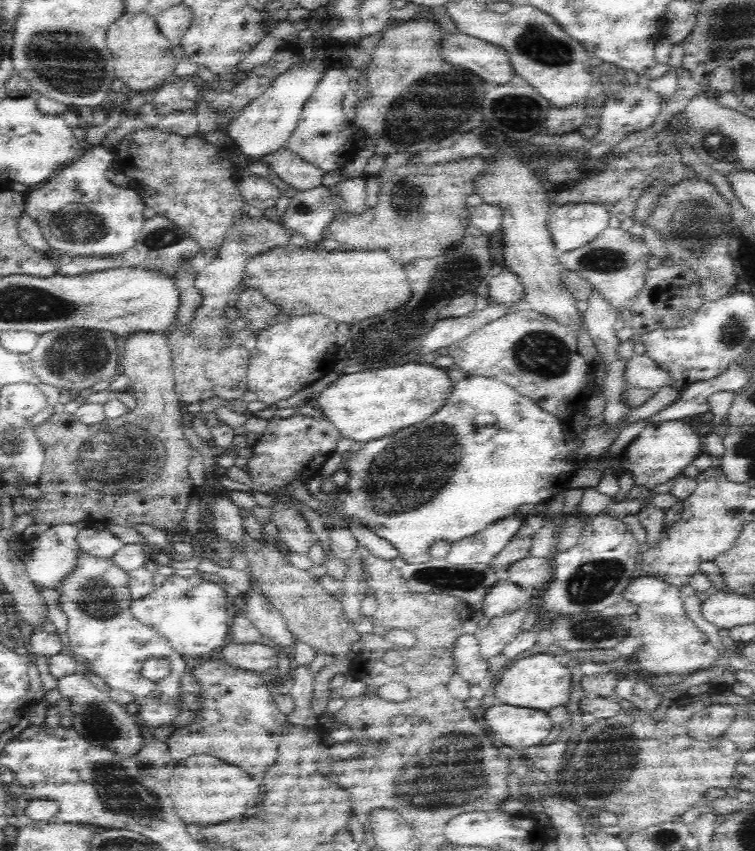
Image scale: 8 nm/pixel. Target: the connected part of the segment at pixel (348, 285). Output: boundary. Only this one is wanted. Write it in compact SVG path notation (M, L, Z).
M284 245L257 254L248 260L243 270L242 286L257 288L270 302L277 304L281 312L290 317L322 314L336 324L358 324L366 318L384 316L410 302L410 284L400 262L392 260L386 250L370 252L327 251L324 248L308 249Z

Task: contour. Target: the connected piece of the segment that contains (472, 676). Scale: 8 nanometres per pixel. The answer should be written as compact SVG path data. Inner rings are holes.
M462 633L452 650L454 672L462 677L469 685L488 683L489 664L486 658L481 657L480 645L475 634Z

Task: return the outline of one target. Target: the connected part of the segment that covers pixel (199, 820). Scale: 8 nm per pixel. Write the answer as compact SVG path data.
M198 754L194 758L182 760L176 766L170 778L170 796L184 824L212 826L244 814L250 806L258 802L260 790L258 784L238 766L230 766L230 763L209 754Z

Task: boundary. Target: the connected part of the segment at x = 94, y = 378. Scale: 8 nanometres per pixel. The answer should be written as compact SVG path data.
M74 326L41 334L28 355L31 369L41 383L71 395L80 395L102 380L113 381L120 374L120 354L116 350L115 336L98 330Z

